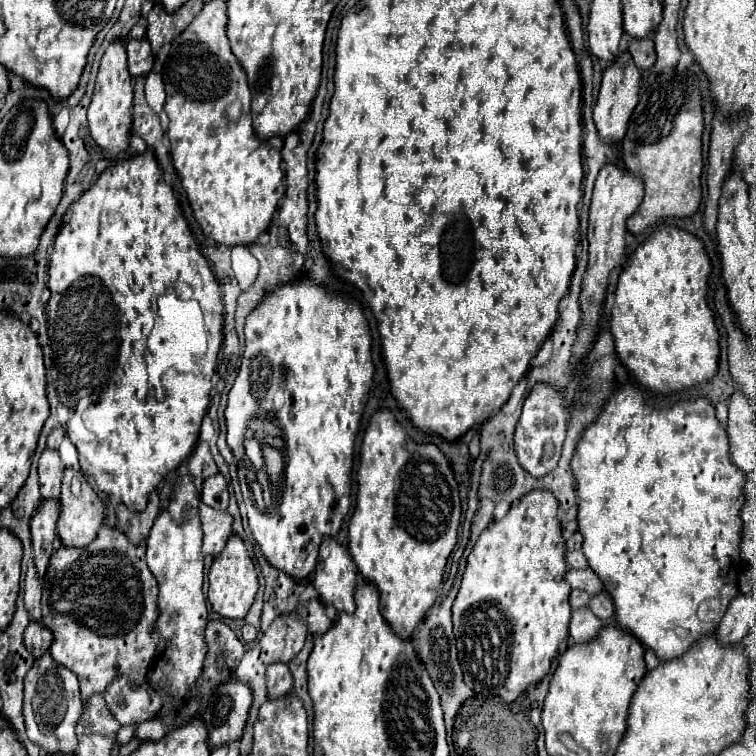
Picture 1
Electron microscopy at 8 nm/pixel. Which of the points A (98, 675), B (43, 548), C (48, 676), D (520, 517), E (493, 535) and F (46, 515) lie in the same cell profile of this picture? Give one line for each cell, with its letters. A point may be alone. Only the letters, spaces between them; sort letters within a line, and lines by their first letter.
A
B F
C
D E

